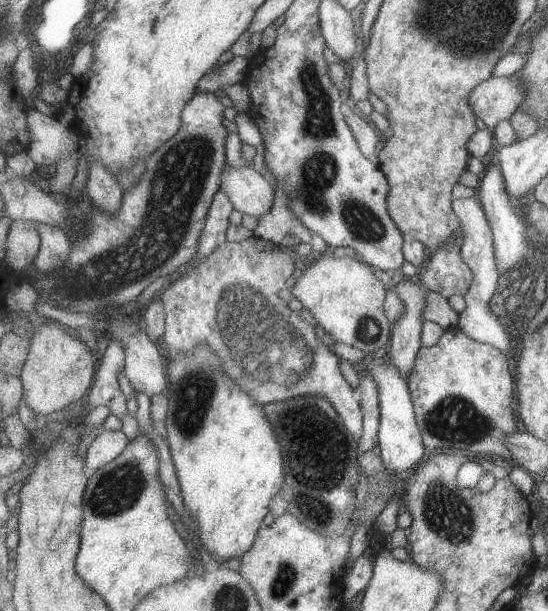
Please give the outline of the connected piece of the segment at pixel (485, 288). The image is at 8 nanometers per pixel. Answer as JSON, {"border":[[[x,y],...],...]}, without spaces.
{"border":[[[477,195],[467,199],[454,200],[452,206],[462,224],[460,228],[463,236],[462,257],[467,265],[471,267],[474,274],[472,287],[468,295],[464,297],[467,307],[459,315],[458,327],[468,337],[485,344],[492,344],[494,347],[507,353],[511,350],[509,323],[505,319],[497,318],[490,307],[491,299],[496,295],[497,281],[499,281],[500,277],[491,225]]]}

